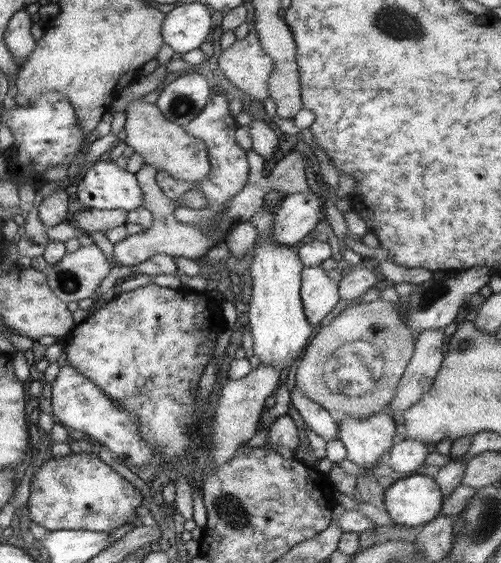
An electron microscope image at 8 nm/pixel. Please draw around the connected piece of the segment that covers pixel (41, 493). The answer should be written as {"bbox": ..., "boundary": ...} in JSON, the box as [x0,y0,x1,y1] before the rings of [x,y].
{"bbox":[28,453,143,533],"boundary":[[[71,453],[44,460],[30,482],[28,516],[49,532],[58,529],[114,533],[123,525],[139,525],[135,510],[143,503],[141,491],[117,474],[95,453]]]}

